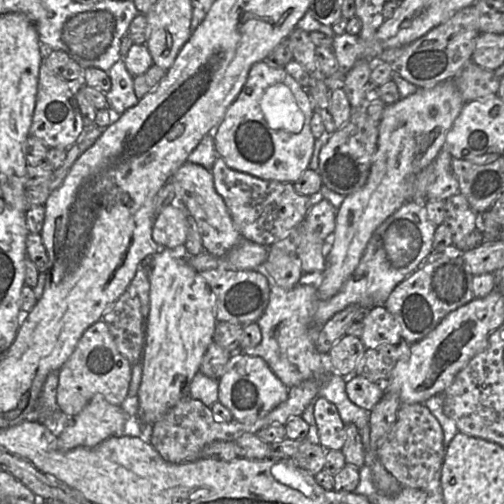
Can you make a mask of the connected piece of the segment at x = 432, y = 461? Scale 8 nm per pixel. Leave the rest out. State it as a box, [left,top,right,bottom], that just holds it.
[377,404,446,492]

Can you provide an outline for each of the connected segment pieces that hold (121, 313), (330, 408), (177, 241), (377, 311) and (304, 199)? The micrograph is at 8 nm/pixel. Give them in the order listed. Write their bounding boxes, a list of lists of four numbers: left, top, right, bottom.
[[102,291,145,366],[314,396,346,450],[152,204,188,249],[360,306,403,349],[211,156,315,247]]

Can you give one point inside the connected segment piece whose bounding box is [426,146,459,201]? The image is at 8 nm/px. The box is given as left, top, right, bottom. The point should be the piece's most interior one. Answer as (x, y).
(446, 185)

